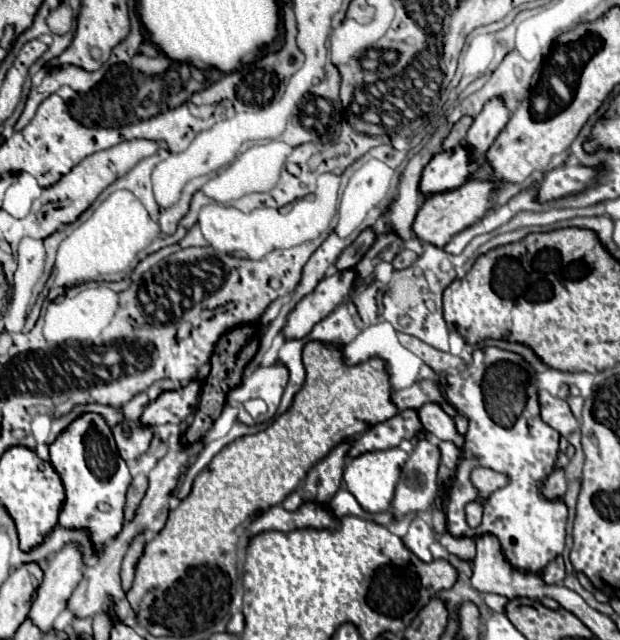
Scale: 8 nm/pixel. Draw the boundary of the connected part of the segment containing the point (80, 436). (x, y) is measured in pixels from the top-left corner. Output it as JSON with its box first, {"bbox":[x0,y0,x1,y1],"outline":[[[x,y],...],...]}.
{"bbox":[50,413,132,547],"outline":[[[82,413],[76,417],[50,445],[50,463],[62,479],[66,499],[60,511],[60,525],[88,529],[92,541],[100,547],[106,539],[122,529],[122,511],[132,475],[126,461],[118,455],[112,429],[98,413]]]}

